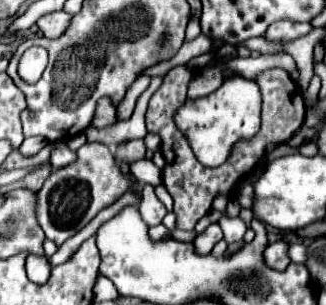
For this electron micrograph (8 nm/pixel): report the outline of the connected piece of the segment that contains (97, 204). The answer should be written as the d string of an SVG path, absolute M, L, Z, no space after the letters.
M86 142L76 150L76 162L52 172L36 192L36 218L46 238L56 246L82 230L102 208L114 204L130 188L130 176L122 174L108 146Z

